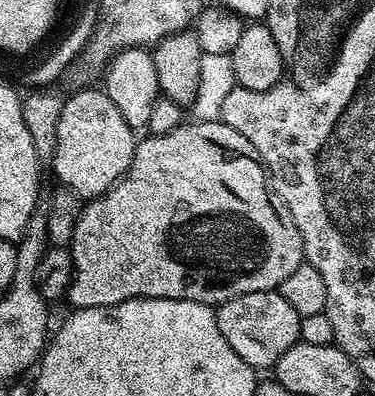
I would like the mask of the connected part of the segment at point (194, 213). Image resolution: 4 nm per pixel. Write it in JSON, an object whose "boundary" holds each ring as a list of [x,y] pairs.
{"boundary":[[[181,122],[180,127],[170,129],[170,133],[149,134],[148,139],[141,138],[136,144],[136,152],[126,174],[106,193],[89,198],[83,204],[78,225],[74,225],[74,237],[70,244],[72,279],[68,282],[66,299],[73,303],[71,305],[73,308],[109,307],[127,299],[185,299],[195,303],[219,305],[246,293],[275,291],[282,281],[286,281],[286,277],[290,277],[290,273],[294,273],[294,269],[298,269],[300,263],[305,262],[304,242],[298,233],[298,225],[294,225],[292,215],[281,214],[280,216],[276,212],[274,192],[270,186],[269,176],[266,174],[266,168],[260,161],[258,149],[254,149],[250,141],[240,139],[238,143],[240,155],[227,155],[210,137],[210,135],[225,134],[226,129],[223,124],[188,122]]]}

